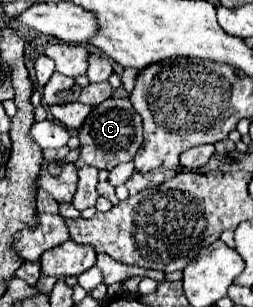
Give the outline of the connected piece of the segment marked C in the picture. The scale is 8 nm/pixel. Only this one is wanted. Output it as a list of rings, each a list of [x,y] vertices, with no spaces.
[[[109,98],[103,104],[95,106],[91,114],[85,118],[85,124],[81,126],[85,130],[79,130],[79,158],[75,160],[75,168],[83,166],[95,166],[111,170],[121,162],[131,162],[141,148],[143,142],[143,126],[141,116],[133,110],[131,102],[127,98]]]

